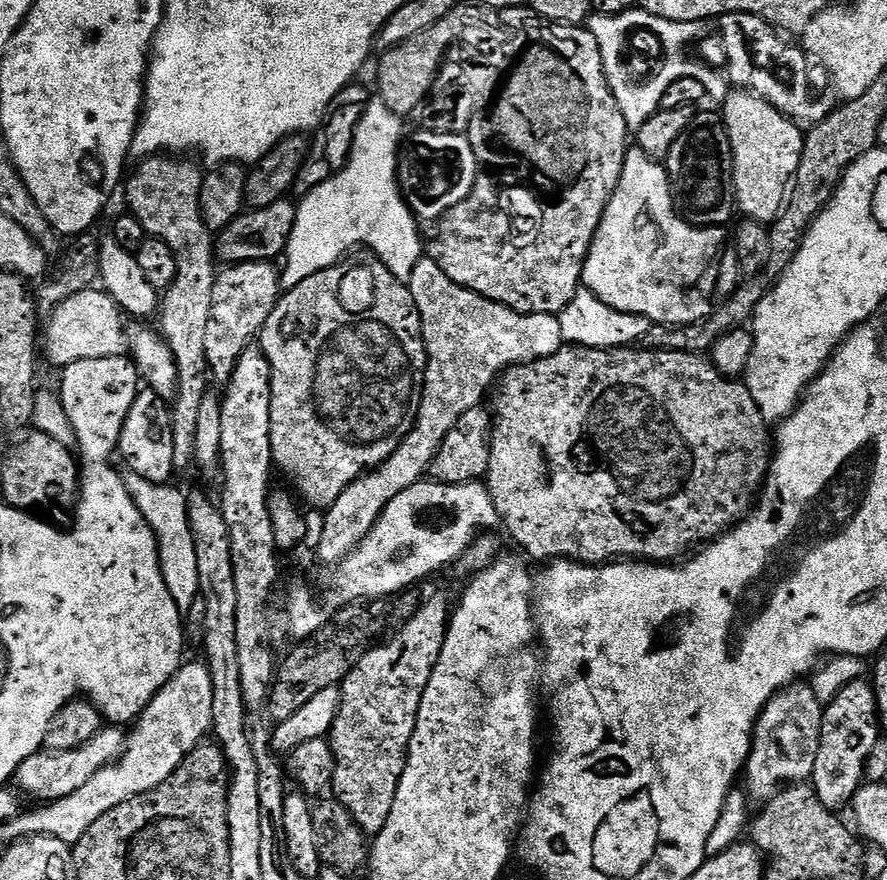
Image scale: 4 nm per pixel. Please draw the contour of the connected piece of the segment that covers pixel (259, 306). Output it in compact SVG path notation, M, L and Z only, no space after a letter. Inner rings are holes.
M267 260L230 264L217 275L214 282L214 298L210 302L210 322L206 326L206 362L211 379L215 383L217 380L220 386L227 385L228 379L234 374L234 366L238 366L238 358L242 358L242 350L250 347L259 337L266 318L270 318L281 295L280 272L275 263Z

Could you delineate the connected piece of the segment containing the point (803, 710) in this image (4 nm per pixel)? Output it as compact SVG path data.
M807 683L788 685L773 696L756 723L751 754L745 764L744 790L753 803L765 804L782 787L811 779L821 745L823 717L824 704Z

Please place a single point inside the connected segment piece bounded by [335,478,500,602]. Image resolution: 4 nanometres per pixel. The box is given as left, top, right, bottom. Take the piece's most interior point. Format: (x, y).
(430, 525)

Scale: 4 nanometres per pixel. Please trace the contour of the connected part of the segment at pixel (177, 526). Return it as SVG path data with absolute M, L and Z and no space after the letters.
M128 472L126 476L128 491L132 493L142 518L156 535L156 545L162 566L162 578L166 578L166 590L170 590L170 598L174 598L174 606L182 614L188 614L192 607L197 607L200 587L198 586L198 558L194 554L194 534L190 534L190 518L188 517L188 497L185 489L172 488L171 483L155 484L146 482L138 474Z

